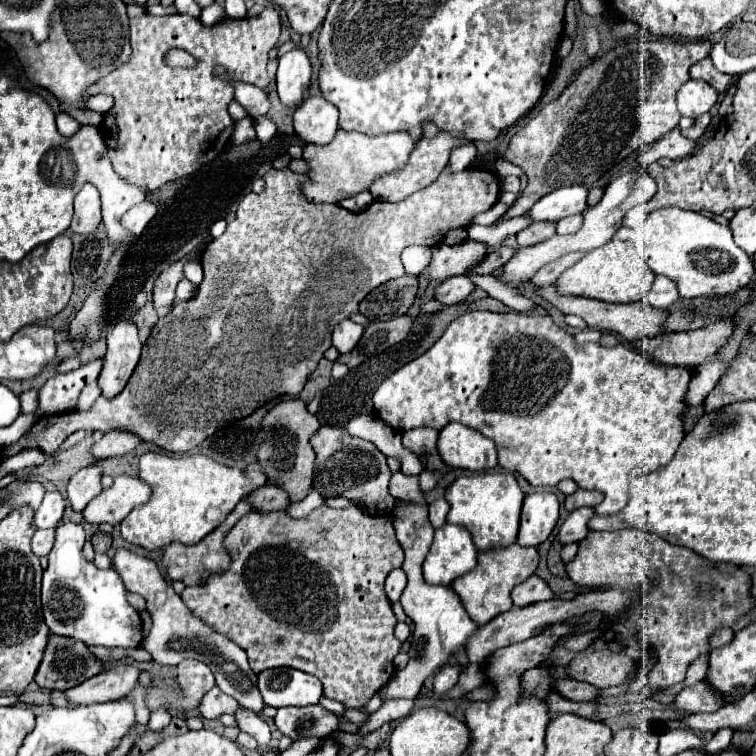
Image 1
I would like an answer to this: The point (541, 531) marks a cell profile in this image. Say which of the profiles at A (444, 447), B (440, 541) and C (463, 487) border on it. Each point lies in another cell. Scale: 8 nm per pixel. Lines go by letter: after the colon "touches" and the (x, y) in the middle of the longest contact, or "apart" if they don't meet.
A: apart
B: apart
C: touches (519, 519)

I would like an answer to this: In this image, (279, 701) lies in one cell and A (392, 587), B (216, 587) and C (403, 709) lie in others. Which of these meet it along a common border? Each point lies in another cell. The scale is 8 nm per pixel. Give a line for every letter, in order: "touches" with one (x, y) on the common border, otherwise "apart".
A: apart
B: touches (299, 670)
C: apart

